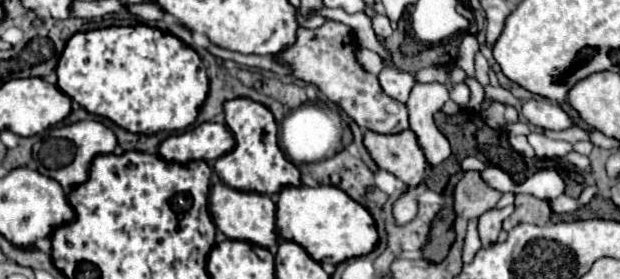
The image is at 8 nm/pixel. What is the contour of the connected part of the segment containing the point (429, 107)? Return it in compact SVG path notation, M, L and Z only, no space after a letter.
M417 82L405 104L409 110L411 130L417 134L417 140L425 150L427 162L431 166L437 166L451 156L451 146L447 138L437 130L433 122L433 114L441 110L441 106L447 100L449 100L449 90L445 88L445 84Z

